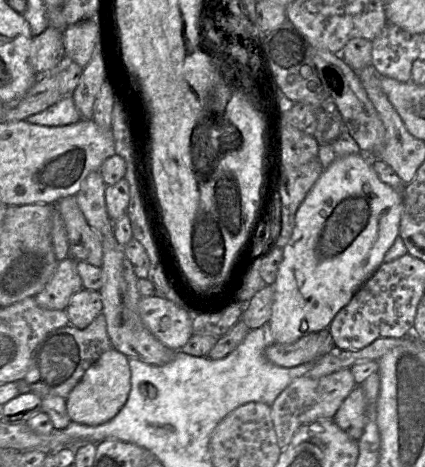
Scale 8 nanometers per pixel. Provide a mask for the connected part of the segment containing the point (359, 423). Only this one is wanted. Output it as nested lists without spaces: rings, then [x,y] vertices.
[[[356,386],[342,402],[333,420],[351,439],[358,441],[367,422],[366,410],[364,391]]]

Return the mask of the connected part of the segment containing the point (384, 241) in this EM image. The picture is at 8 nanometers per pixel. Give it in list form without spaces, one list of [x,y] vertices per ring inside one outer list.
[[[370,154],[347,155],[336,159],[328,168],[326,168],[318,178],[312,189],[309,191],[295,216],[295,226],[290,240],[283,248],[283,260],[279,266],[275,283],[271,285],[274,290],[274,300],[272,313],[268,325],[270,335],[274,343],[289,344],[300,338],[328,329],[336,314],[346,306],[358,289],[373,275],[378,267],[383,264],[383,258],[386,252],[399,236],[399,226],[403,211],[402,193],[393,189],[380,180],[377,173],[372,167]]]

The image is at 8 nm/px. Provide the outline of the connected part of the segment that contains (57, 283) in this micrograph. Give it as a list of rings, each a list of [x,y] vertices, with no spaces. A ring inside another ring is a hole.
[[[68,256],[58,262],[51,280],[35,296],[39,306],[50,310],[65,310],[67,308],[72,297],[83,289],[82,281],[77,271],[77,261]]]

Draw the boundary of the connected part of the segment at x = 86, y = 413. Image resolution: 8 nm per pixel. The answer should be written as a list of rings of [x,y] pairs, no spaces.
[[[114,348],[104,352],[84,373],[66,399],[66,409],[71,421],[96,426],[111,420],[124,406],[130,389],[131,372],[128,357]]]

